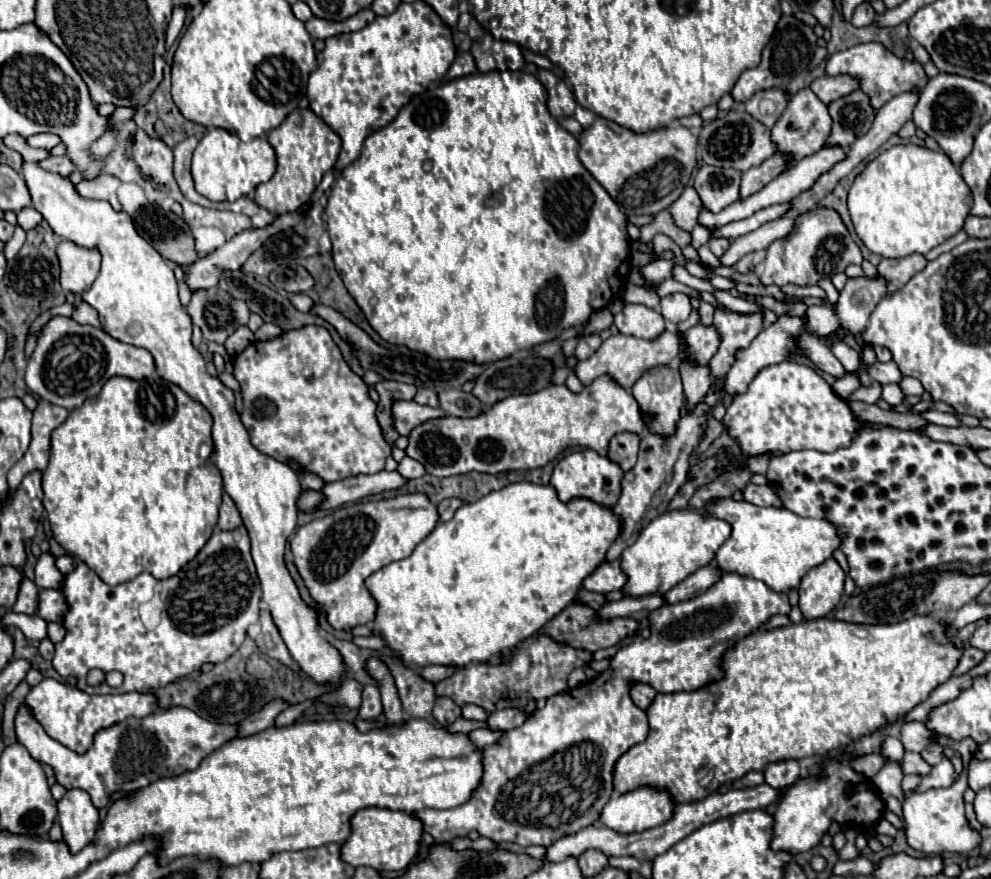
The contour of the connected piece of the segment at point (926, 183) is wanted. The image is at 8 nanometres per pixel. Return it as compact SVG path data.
M903 144L881 152L875 160L867 164L867 168L855 178L849 190L847 206L857 236L871 252L883 258L905 258L915 252L927 254L935 246L955 236L963 228L965 218L969 216L973 196L969 194L969 186L965 186L961 172L945 152L933 152L917 144Z

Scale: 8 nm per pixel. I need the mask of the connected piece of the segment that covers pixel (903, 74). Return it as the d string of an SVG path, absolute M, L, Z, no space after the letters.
M879 42L857 44L853 48L843 50L843 52L835 52L827 60L827 74L851 74L851 76L859 78L861 90L869 96L871 106L875 110L879 110L885 102L889 102L897 94L903 94L903 92L919 94L929 82L929 76L925 74L923 64L919 64L917 60L899 58L893 52L889 52L883 44L879 44Z

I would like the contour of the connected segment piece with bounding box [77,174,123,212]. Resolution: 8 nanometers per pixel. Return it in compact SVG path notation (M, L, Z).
M99 174L93 180L83 180L77 184L77 192L83 198L91 198L91 200L107 200L117 212L123 212L119 200L117 200L117 188L121 186L121 182L115 176L109 174Z

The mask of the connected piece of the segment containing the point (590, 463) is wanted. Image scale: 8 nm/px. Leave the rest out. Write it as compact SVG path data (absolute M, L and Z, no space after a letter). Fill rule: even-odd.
M581 450L581 452L571 452L557 462L551 476L551 486L557 490L559 500L563 502L571 498L589 498L603 506L615 506L621 494L621 478L623 470L609 458L599 456L595 450Z

